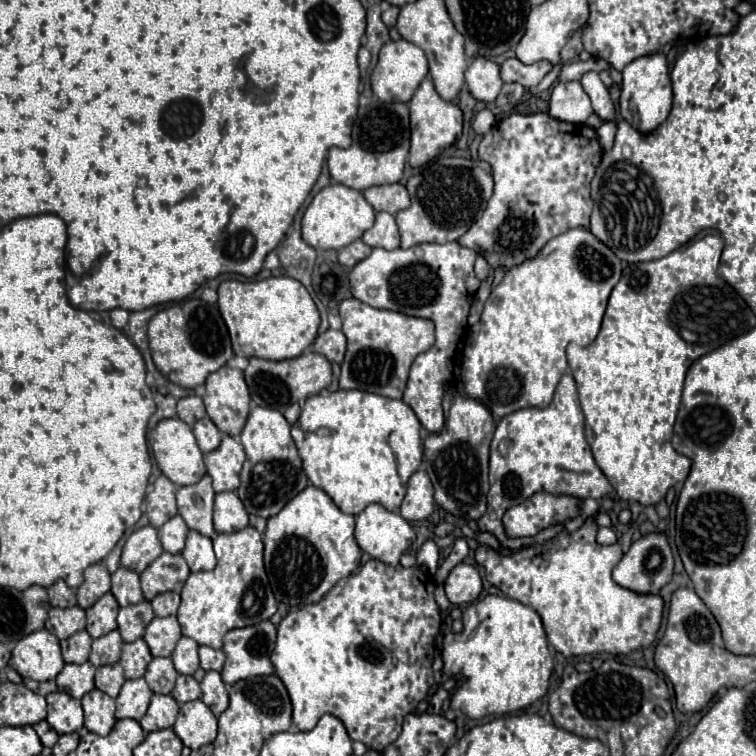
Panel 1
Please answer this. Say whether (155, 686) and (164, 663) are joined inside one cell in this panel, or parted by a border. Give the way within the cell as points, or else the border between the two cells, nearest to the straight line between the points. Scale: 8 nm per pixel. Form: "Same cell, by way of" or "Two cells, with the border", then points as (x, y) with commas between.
Same cell, by way of (155, 669)

